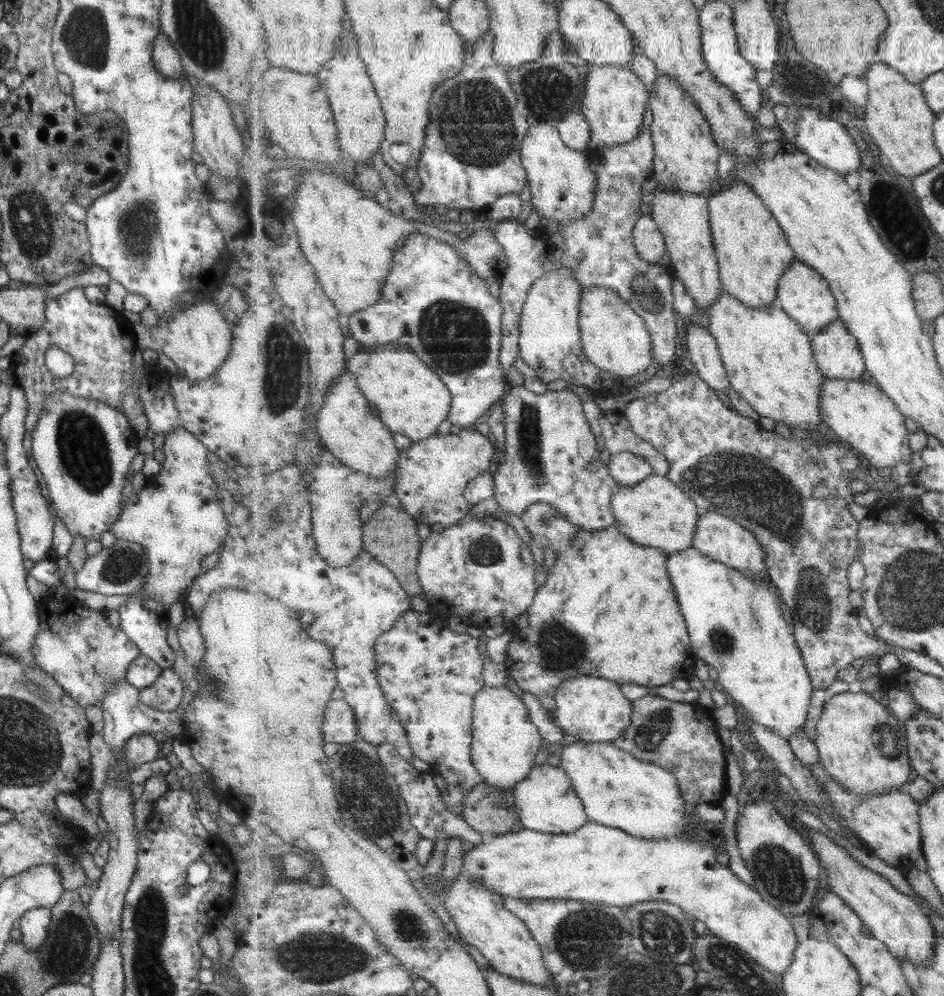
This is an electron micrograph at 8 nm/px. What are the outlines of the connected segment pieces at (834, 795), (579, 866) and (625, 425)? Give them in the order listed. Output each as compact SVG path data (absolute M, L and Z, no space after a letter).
M821 762L810 766L810 769L819 779L819 783L826 788L826 795L832 800L838 816L842 816L846 824L866 844L862 848L904 872L915 866L917 858L924 854L920 804L906 789L893 789L885 794L857 796L841 786L837 780L833 780Z
M589 821L583 828L576 830L571 834L549 834L542 833L536 830L525 829L520 827L517 831L511 831L505 834L492 835L486 837L480 845L470 845L468 850L464 852L464 872L468 872L474 880L482 882L486 888L500 894L501 896L512 896L513 898L557 898L557 899L571 899L585 902L598 902L609 906L618 906L621 908L631 907L637 903L647 901L665 901L677 906L680 906L692 919L700 920L706 925L707 931L713 933L715 936L729 941L747 951L763 968L774 972L779 977L787 972L787 969L794 963L794 954L798 949L797 934L793 930L793 924L790 919L771 906L770 902L759 894L749 883L743 882L728 865L719 864L717 862L717 850L713 848L710 834L706 831L699 835L689 834L686 836L674 836L673 838L663 838L663 842L659 840L649 840L648 838L637 838L635 835L629 834L625 830L619 828L605 826L600 822Z
M621 412L603 413L599 419L601 436L608 452L617 454L623 451L642 456L651 463L654 474L666 476L670 471L667 457L650 442L633 432L628 418Z

